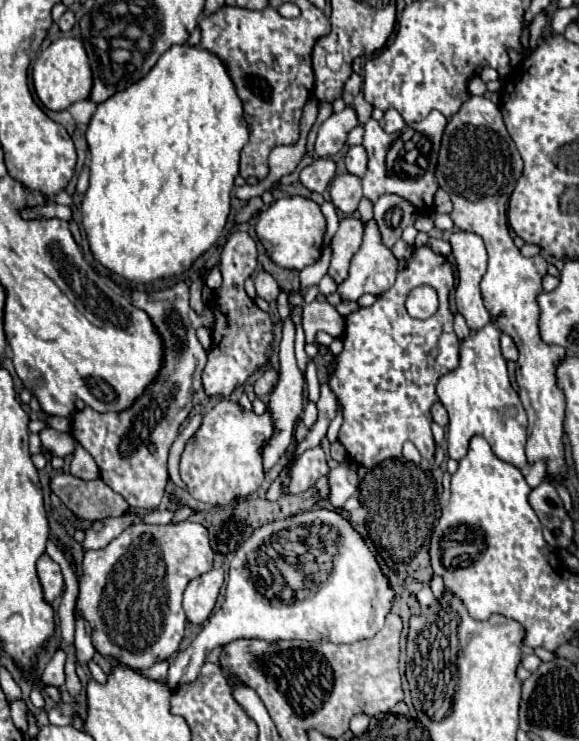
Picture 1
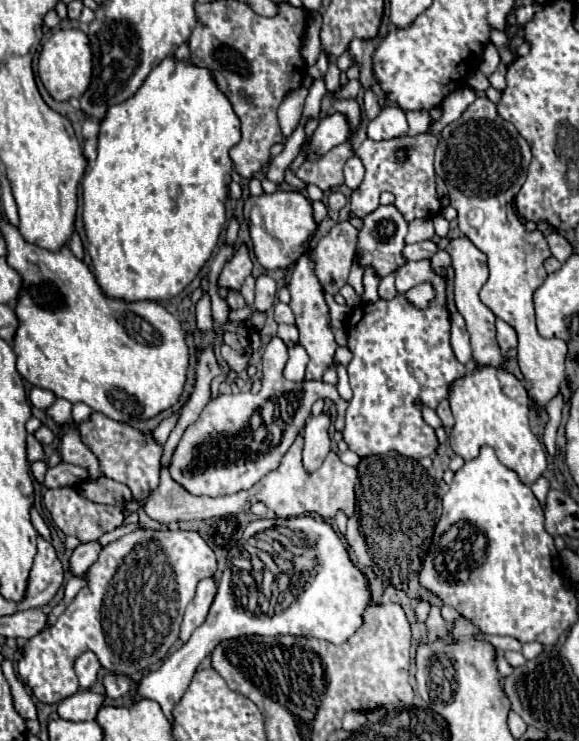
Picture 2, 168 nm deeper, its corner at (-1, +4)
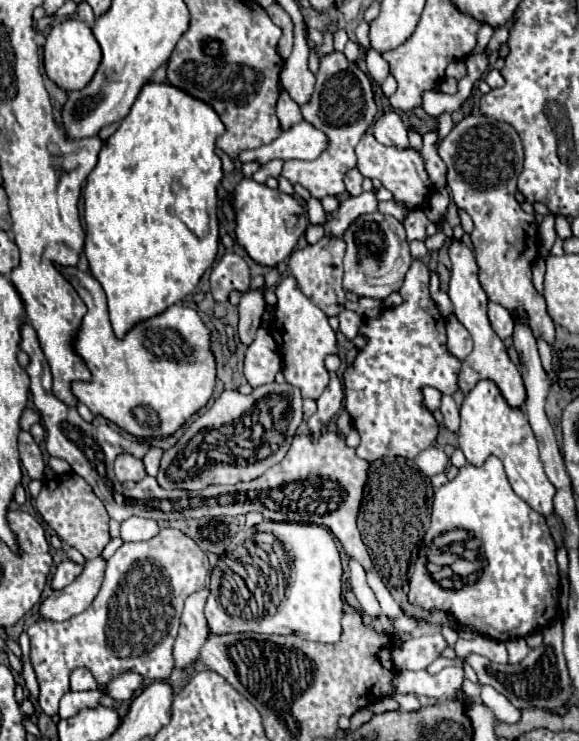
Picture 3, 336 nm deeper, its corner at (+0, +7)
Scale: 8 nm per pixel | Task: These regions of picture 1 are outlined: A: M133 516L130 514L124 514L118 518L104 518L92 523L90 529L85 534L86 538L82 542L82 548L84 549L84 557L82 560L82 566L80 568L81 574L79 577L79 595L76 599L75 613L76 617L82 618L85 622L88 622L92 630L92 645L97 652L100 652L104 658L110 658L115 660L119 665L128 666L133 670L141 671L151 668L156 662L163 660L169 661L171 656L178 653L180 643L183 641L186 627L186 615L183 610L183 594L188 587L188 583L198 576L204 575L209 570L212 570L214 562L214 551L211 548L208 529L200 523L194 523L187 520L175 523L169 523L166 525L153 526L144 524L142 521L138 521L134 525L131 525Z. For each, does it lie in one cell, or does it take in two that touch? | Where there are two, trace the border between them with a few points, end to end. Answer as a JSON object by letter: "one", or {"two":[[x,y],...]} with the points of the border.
{"A":{"two":[[130,525],[104,547],[90,549],[85,553]]}}

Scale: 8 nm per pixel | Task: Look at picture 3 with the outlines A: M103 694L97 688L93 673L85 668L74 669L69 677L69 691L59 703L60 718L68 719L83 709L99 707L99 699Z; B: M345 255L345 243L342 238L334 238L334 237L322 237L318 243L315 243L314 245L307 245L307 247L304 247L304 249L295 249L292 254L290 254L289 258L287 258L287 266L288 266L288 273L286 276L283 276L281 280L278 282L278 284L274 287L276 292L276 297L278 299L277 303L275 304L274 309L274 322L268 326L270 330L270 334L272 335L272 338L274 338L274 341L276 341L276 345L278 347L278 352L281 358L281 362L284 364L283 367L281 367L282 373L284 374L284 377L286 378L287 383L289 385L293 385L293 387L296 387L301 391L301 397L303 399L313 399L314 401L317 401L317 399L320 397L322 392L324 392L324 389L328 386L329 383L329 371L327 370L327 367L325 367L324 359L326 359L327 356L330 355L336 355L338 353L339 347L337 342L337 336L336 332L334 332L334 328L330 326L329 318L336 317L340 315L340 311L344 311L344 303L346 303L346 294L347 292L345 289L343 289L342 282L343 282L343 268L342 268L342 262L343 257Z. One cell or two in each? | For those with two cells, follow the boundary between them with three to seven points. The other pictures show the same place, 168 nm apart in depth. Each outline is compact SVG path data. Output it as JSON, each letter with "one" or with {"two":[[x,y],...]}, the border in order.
{"A":{"two":[[96,688],[91,690],[69,690]]},"B":{"two":[[287,275],[295,281],[295,285],[328,318]]}}

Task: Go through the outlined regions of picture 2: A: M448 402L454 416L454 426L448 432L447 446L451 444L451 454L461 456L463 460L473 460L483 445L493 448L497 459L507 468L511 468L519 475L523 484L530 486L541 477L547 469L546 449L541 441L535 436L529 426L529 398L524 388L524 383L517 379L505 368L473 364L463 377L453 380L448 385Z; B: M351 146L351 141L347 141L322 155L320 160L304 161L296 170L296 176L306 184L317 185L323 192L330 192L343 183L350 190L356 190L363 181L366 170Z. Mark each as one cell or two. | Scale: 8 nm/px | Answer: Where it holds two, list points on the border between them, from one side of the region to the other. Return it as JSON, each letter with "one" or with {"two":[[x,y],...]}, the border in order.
{"A":"one","B":{"two":[[354,154],[344,164],[344,182]]}}

